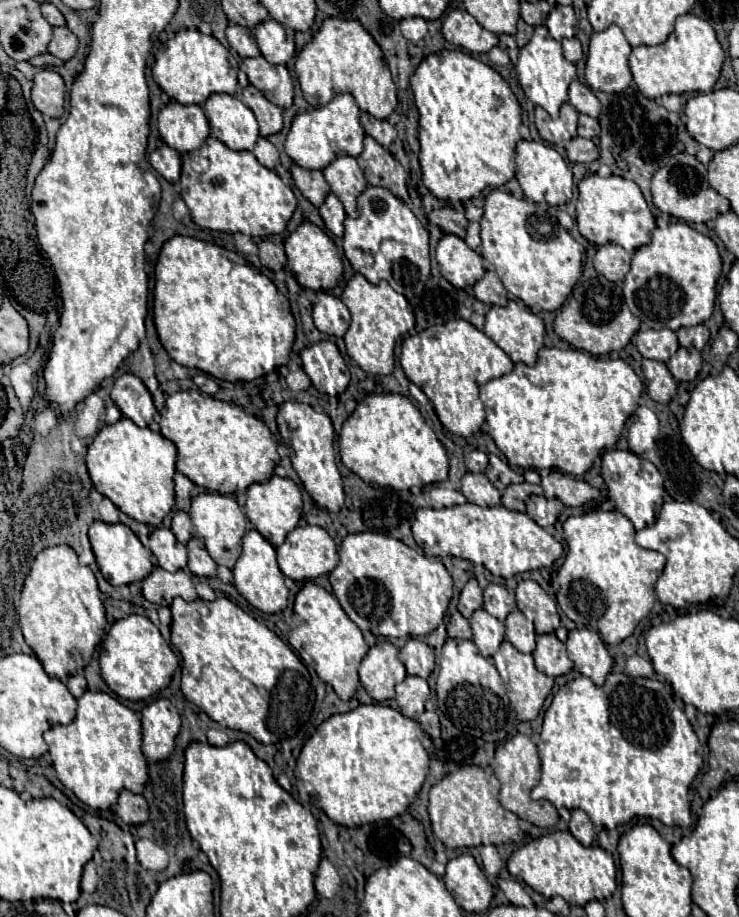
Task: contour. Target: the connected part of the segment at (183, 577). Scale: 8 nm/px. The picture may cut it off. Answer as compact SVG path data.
M156 568L148 578L144 578L142 594L156 606L170 606L176 596L182 596L188 602L194 602L198 598L194 582L184 570L168 572L162 568Z

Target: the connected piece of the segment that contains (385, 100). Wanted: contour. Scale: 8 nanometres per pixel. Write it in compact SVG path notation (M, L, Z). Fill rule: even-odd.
M324 20L312 42L298 54L296 74L304 98L312 108L328 104L336 94L352 94L362 112L372 114L376 120L386 120L398 106L397 89L382 50L358 20Z

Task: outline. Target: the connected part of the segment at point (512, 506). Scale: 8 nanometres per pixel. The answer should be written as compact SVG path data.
M528 482L510 484L502 492L502 504L508 510L514 510L514 512L526 512L526 500L528 500L528 496L540 496L540 494L542 494L540 486L534 486L534 484L528 484Z

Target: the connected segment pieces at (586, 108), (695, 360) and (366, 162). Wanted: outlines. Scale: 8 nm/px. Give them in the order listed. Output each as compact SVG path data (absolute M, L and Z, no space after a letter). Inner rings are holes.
M574 80L574 82L570 84L568 96L570 96L570 104L572 104L578 112L588 114L588 116L592 116L592 118L598 118L598 116L600 116L602 104L598 102L598 98L594 96L594 92L592 92L588 86L584 86L584 84L580 84L578 80Z
M678 348L678 352L668 360L668 370L678 382L692 382L700 368L702 368L702 356L698 350L688 350L688 348Z
M370 136L364 138L364 152L358 156L358 164L364 170L366 182L370 186L388 188L400 200L408 200L404 168L374 138L370 138Z

